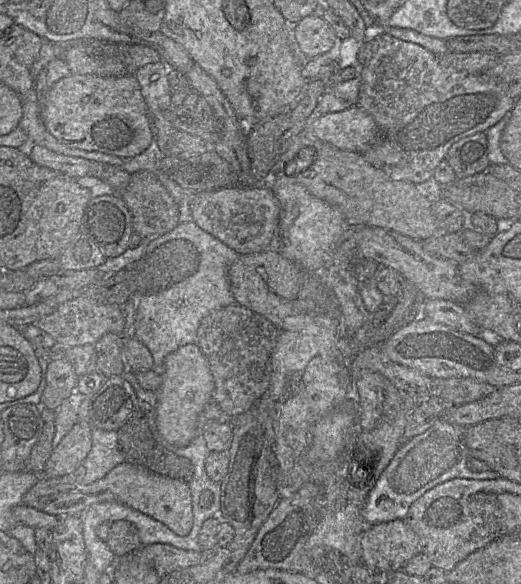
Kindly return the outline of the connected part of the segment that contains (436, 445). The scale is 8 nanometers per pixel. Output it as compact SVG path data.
M439 418L426 431L400 445L390 463L374 481L373 488L368 494L362 509L366 526L404 519L415 500L436 485L451 479L499 478L500 475L493 470L477 472L468 467L470 456L464 443L465 428L467 427L460 427Z

